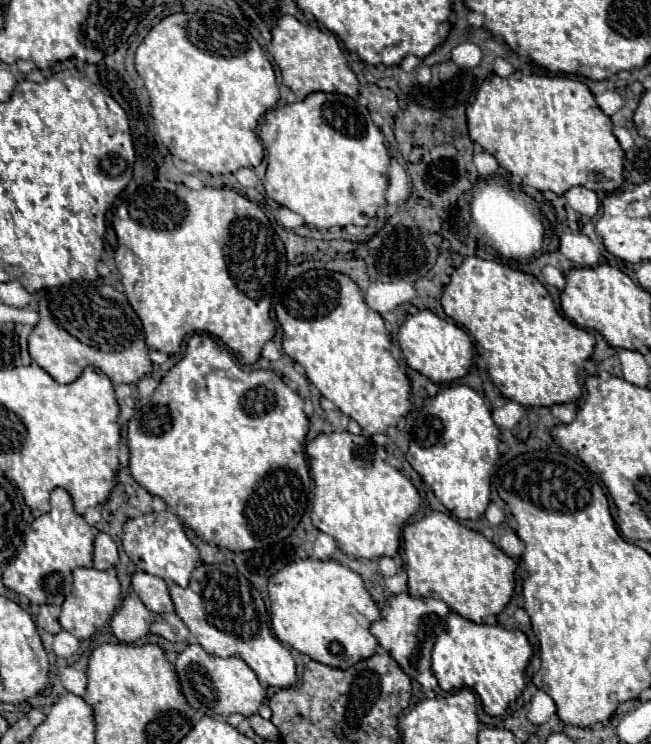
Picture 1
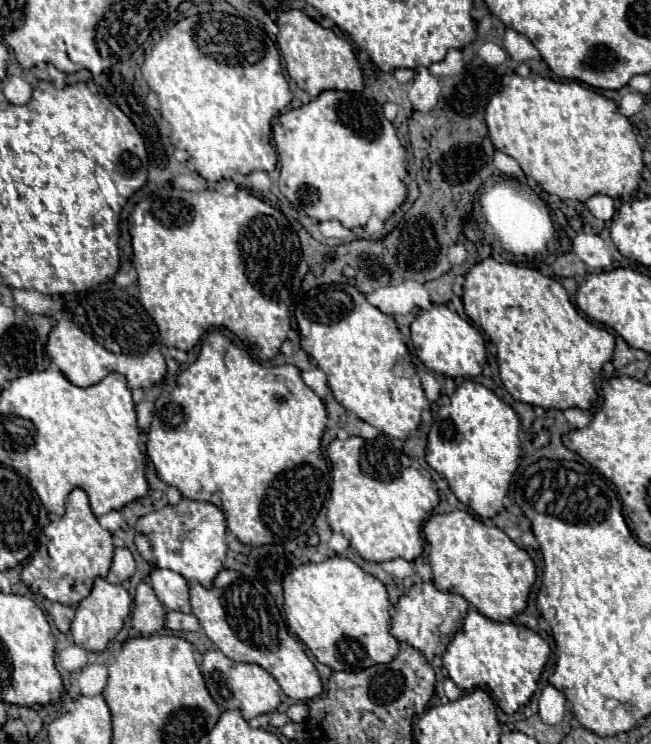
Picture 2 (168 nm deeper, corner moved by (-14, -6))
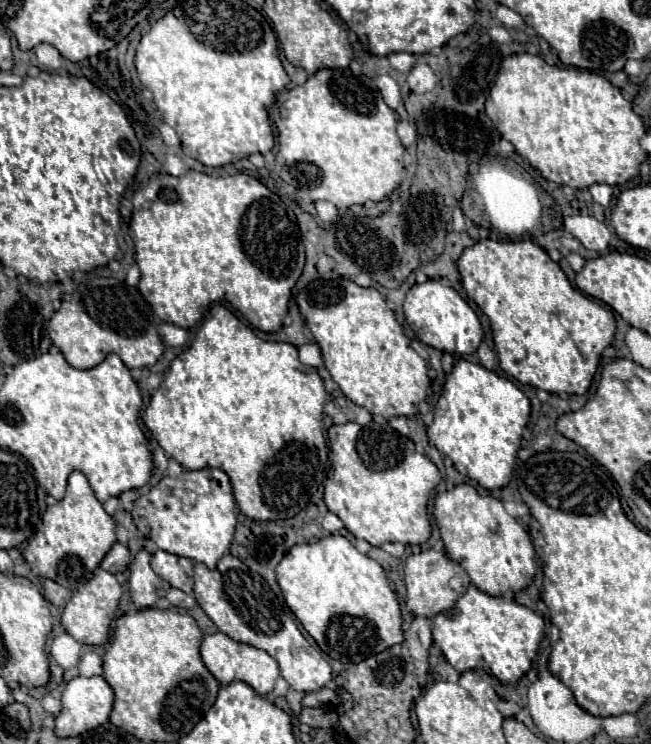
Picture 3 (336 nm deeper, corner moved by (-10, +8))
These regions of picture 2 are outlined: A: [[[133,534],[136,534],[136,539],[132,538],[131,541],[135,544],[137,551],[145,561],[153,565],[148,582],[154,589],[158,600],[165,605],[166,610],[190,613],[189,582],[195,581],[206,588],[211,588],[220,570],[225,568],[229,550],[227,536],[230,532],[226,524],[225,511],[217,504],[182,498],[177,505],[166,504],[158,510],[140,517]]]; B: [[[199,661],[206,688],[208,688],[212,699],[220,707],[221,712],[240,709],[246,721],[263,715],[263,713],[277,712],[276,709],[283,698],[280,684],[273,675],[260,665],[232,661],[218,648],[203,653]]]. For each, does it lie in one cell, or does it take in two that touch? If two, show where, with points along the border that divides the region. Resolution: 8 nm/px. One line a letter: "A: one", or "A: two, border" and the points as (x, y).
A: two, border (153, 568), (168, 568), (179, 572), (189, 581)
B: one

